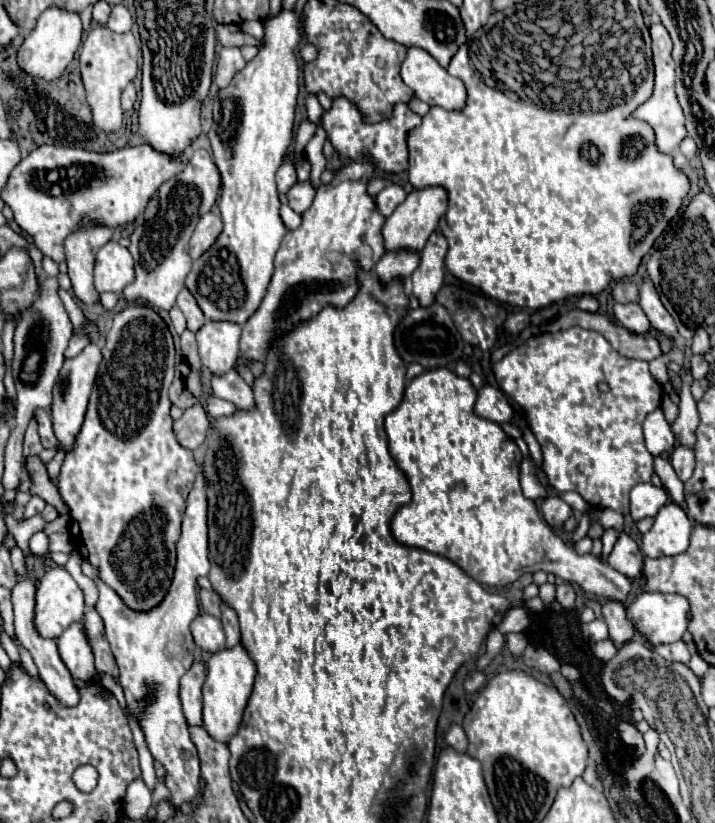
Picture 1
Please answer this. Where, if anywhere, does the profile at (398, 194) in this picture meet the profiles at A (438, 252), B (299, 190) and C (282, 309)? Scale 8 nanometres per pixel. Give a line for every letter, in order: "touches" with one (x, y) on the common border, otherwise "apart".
A: apart
B: apart
C: touches (377, 207)

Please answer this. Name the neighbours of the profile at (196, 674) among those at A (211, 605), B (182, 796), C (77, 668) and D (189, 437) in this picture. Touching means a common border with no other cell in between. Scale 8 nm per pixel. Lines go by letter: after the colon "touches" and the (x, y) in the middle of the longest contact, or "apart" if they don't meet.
A: apart
B: touches (178, 691)
C: apart
D: apart

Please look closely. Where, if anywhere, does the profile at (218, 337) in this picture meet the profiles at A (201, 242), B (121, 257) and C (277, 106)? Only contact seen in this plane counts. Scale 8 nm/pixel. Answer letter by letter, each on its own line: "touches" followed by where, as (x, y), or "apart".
A: apart
B: apart
C: touches (224, 320)

